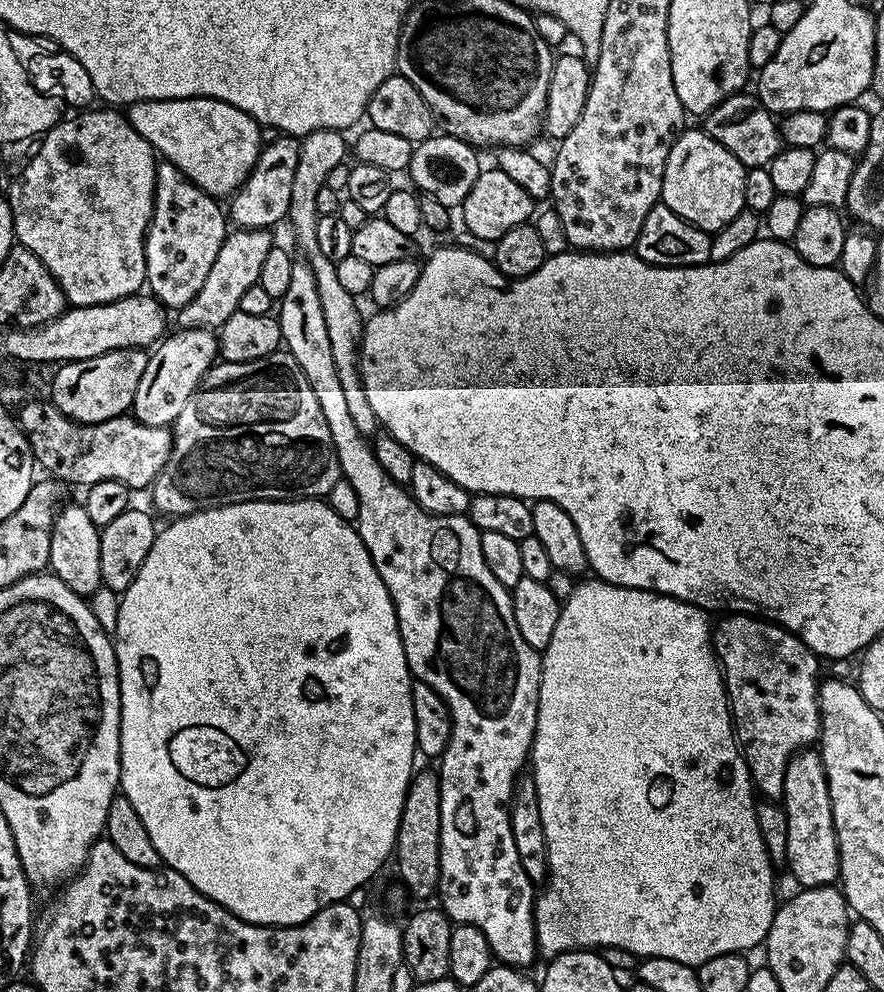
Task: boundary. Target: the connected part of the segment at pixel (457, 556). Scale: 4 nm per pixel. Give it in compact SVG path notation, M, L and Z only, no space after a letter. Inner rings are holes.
M304 260L293 261L292 266L293 275L290 277L289 289L286 290L286 294L284 294L282 297L279 297L278 305L276 308L276 317L279 322L280 334L285 349L291 354L292 357L295 358L295 361L298 362L298 366L302 367L302 372L306 374L306 380L308 383L310 383L310 388L314 391L314 398L318 400L318 406L321 407L322 414L325 415L326 424L330 429L331 442L334 444L335 453L338 454L338 464L340 468L341 477L343 479L348 480L350 482L350 486L354 486L354 491L358 493L359 518L356 521L356 529L359 536L362 538L362 542L368 547L368 552L372 556L372 561L374 562L374 566L378 570L378 574L382 578L382 582L386 582L386 590L390 594L390 598L392 599L392 605L394 606L394 610L396 611L396 621L398 622L398 630L400 631L400 637L402 638L402 646L404 647L404 653L406 654L406 662L408 663L408 669L412 671L413 677L415 677L415 679L419 681L419 683L425 684L426 686L430 686L433 690L436 691L437 694L441 696L441 698L444 699L444 701L446 702L446 706L448 707L448 709L450 710L450 714L452 715L452 737L450 738L450 742L446 746L446 750L444 751L443 756L439 757L438 760L438 764L440 764L440 768L438 767L438 775L440 777L440 793L442 794L442 830L440 831L440 886L438 889L438 904L442 911L444 911L444 913L448 915L449 920L455 922L456 924L469 924L470 926L478 926L478 930L482 930L482 934L486 934L486 942L490 942L490 950L492 951L493 957L495 957L495 959L499 961L501 965L525 966L524 964L530 963L531 960L535 958L536 952L538 953L538 937L536 934L537 919L536 913L534 911L534 903L532 904L532 891L534 891L534 885L532 884L530 878L526 876L526 871L522 870L522 865L519 862L517 847L514 844L514 834L511 833L509 804L512 798L512 791L514 791L517 779L522 772L520 771L520 767L522 767L523 764L525 767L525 765L529 763L530 753L532 750L532 742L536 739L536 719L538 718L538 698L540 697L540 669L542 667L542 656L541 653L537 651L537 649L534 649L528 645L528 643L526 642L526 638L522 638L522 634L518 631L518 622L514 622L514 606L512 605L512 593L511 591L509 591L509 589L506 589L502 586L502 582L498 582L498 578L494 578L494 574L490 574L490 566L486 566L486 558L482 558L482 546L480 545L480 529L475 528L475 526L472 525L472 522L468 519L467 515L440 516L430 514L426 510L422 510L422 506L418 506L418 502L415 500L414 497L412 497L411 491L409 491L409 489L405 487L405 485L394 482L394 480L390 478L388 474L386 474L382 466L378 464L377 458L372 452L371 443L361 435L360 431L358 431L357 426L354 425L354 420L352 419L352 417L350 417L350 410L347 409L347 401L346 398L343 396L342 384L338 379L338 372L334 367L334 358L330 349L330 338L327 337L326 320L323 317L322 302L319 301L317 283L314 280L313 271L310 270L307 261Z

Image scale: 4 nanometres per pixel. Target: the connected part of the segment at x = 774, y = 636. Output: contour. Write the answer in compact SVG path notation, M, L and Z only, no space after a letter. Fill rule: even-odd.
M747 614L725 617L715 621L712 647L724 674L736 742L742 746L755 791L779 801L784 794L786 766L797 752L811 749L820 739L821 681L816 675L821 661L795 634L775 622Z

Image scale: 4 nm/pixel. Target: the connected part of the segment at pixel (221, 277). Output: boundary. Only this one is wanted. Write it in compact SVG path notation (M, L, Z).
M236 228L229 231L222 242L222 250L218 250L218 258L214 258L214 266L210 266L210 274L202 285L202 290L194 294L187 306L179 309L180 328L216 330L226 322L226 318L230 318L230 314L239 312L238 302L243 292L260 282L262 262L274 246L272 234L266 228Z

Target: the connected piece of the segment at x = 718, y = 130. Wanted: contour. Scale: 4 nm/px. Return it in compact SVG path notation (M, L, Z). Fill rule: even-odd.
M744 95L728 96L721 104L711 108L703 117L702 128L710 138L714 138L722 146L726 146L726 150L730 150L730 154L734 154L734 158L738 158L738 162L742 162L745 169L767 168L768 163L779 154L782 147L782 128L777 117L769 112L755 95Z

